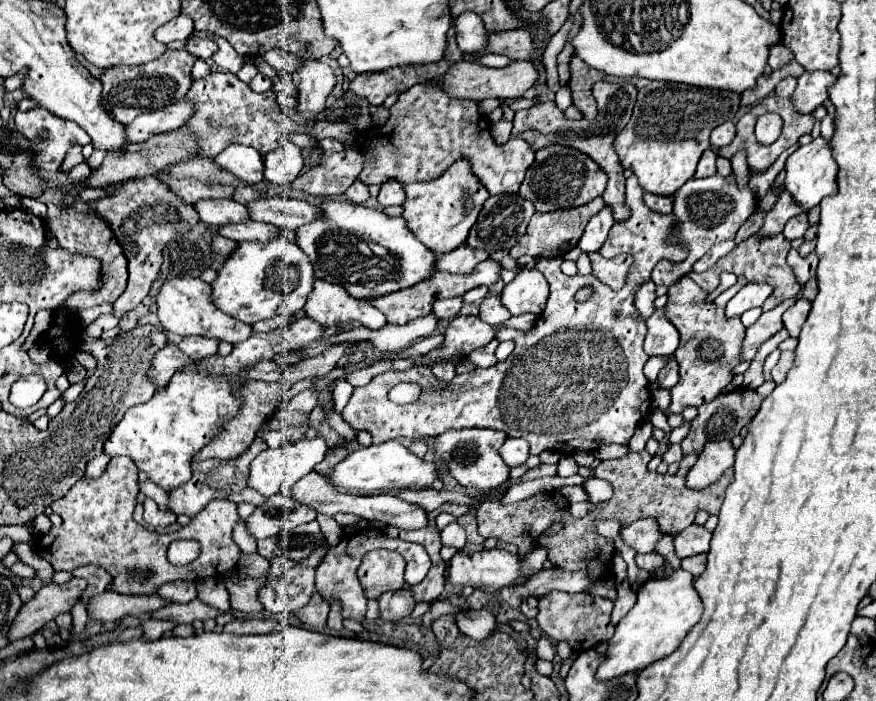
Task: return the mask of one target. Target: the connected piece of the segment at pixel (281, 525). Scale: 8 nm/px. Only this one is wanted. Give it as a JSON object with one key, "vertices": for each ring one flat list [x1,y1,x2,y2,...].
{"vertices":[[277,493,263,505,255,507,255,511,245,519,245,527,255,539,263,539,309,523,315,515,315,509,299,505,297,501,283,497,283,493]]}

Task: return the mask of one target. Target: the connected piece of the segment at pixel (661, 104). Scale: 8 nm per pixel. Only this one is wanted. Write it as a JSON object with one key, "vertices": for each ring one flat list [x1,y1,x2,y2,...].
{"vertices":[[633,77,631,83,639,91,637,105,633,119,615,139,615,151,619,153,623,169,631,169,647,193,669,197,693,177,699,157,709,147,709,133,737,115,741,95,639,77]]}

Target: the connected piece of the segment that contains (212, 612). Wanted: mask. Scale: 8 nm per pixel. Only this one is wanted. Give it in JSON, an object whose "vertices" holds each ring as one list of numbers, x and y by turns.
{"vertices":[[193,599,193,601,185,603,185,605,171,603,171,605,155,611,155,617,159,617,159,619,171,619,175,623,193,623,197,619,199,621,205,621,205,619,217,617,217,615,221,615,219,609,215,609,211,605,205,605,199,599]]}

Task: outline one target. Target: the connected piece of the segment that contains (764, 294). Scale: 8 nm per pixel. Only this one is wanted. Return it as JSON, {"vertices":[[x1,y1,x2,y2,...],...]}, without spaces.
{"vertices":[[747,283,741,291,727,303,727,317,739,317,751,307,761,307,765,299,773,293,773,285,769,283]]}

